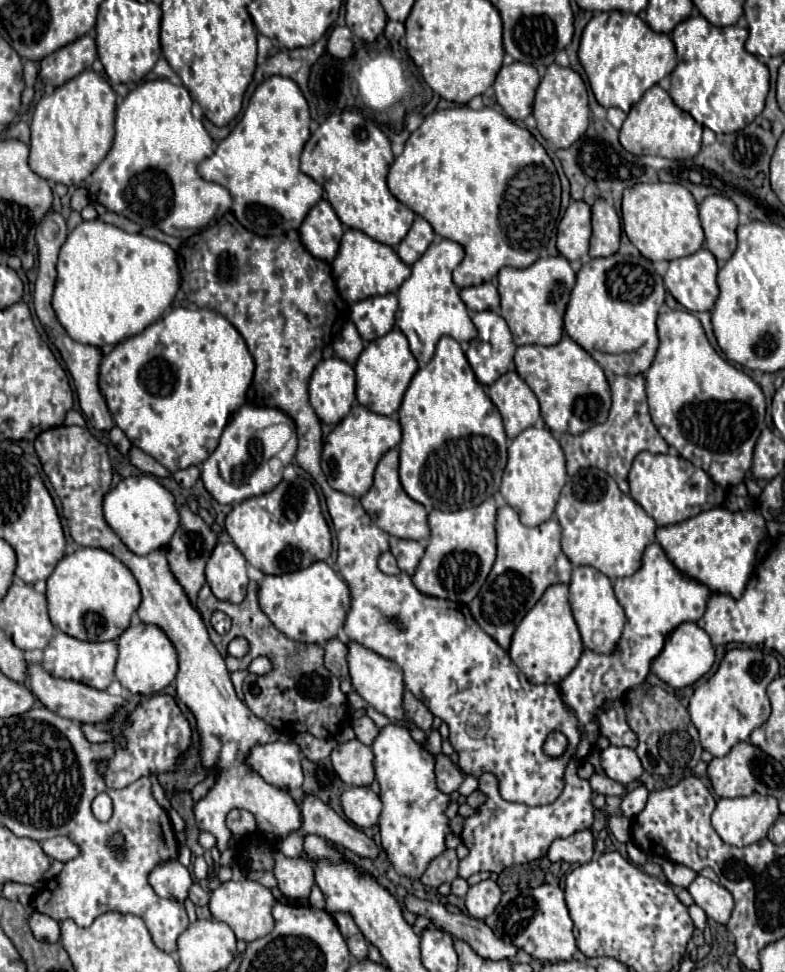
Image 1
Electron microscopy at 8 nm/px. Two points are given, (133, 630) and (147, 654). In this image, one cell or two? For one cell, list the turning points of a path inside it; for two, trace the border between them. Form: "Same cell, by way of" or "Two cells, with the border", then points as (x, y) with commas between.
Same cell, by way of (144, 654)

